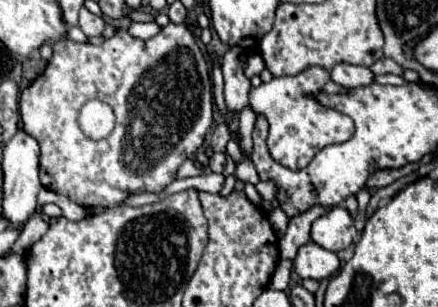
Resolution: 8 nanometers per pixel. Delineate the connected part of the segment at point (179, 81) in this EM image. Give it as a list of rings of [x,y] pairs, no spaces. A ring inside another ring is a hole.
[[[169,22],[155,38],[139,40],[129,36],[127,30],[117,30],[113,38],[103,44],[79,44],[61,40],[53,44],[53,56],[41,76],[37,76],[19,98],[21,120],[25,118],[29,136],[41,146],[39,176],[41,184],[57,194],[67,196],[75,204],[113,208],[123,204],[129,194],[139,192],[161,192],[167,184],[177,178],[179,166],[197,152],[203,144],[213,118],[211,118],[211,80],[207,62],[185,24]],[[99,98],[107,102],[115,112],[115,128],[103,140],[89,140],[79,128],[79,110],[91,100]]]

